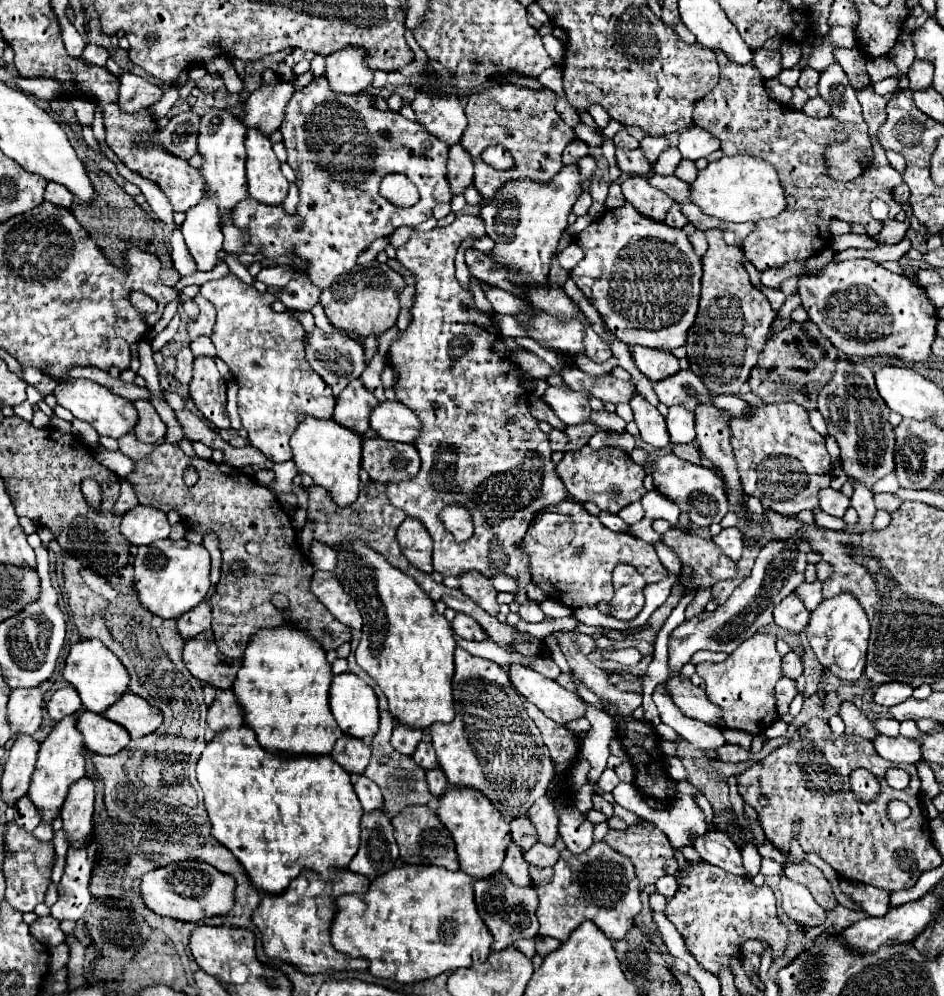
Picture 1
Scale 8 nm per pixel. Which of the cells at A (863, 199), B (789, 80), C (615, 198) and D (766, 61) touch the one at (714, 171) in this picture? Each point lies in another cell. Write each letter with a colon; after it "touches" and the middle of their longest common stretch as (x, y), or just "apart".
A: touches (777, 177)
B: apart
C: apart
D: apart

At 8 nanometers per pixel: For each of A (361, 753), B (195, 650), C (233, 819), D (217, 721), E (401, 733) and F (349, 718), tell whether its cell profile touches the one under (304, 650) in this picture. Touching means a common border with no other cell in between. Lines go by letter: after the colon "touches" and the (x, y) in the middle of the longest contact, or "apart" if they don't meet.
A: touches (334, 743)
B: touches (236, 674)
C: touches (279, 753)
D: touches (238, 705)
E: apart
F: touches (330, 709)

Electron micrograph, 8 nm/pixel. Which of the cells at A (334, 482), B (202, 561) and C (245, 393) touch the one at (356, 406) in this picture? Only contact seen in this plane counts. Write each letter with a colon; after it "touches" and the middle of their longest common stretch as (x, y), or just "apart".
A: touches (347, 427)
B: apart
C: touches (333, 408)

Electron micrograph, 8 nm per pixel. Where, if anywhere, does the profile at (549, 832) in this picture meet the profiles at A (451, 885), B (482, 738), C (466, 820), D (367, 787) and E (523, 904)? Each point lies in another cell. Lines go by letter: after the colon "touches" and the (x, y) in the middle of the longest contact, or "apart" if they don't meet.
A: apart
B: touches (533, 803)
C: apart
D: apart
E: apart

